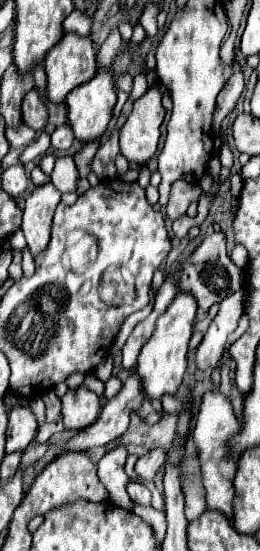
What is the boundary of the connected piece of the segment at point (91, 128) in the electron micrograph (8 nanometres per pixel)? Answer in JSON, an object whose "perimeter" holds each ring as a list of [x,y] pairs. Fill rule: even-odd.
{"perimeter":[[[97,71],[97,77],[81,89],[73,89],[65,99],[69,109],[69,125],[79,141],[93,141],[107,131],[117,101],[113,75]]]}

